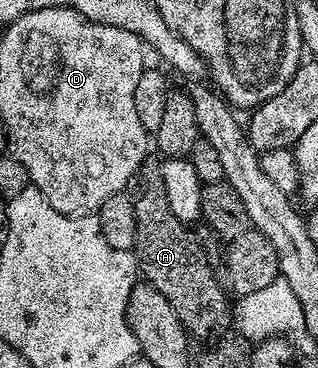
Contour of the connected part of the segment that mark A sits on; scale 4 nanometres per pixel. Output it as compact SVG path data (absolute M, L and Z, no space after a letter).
M153 156L146 157L141 163L139 182L140 178L141 191L133 198L137 237L135 257L140 277L159 292L163 292L175 316L179 316L186 334L194 339L220 339L231 326L231 302L225 299L226 287L217 283L200 240L189 231L192 229L181 222L175 212L171 212L167 188L163 184L161 162L153 159Z

